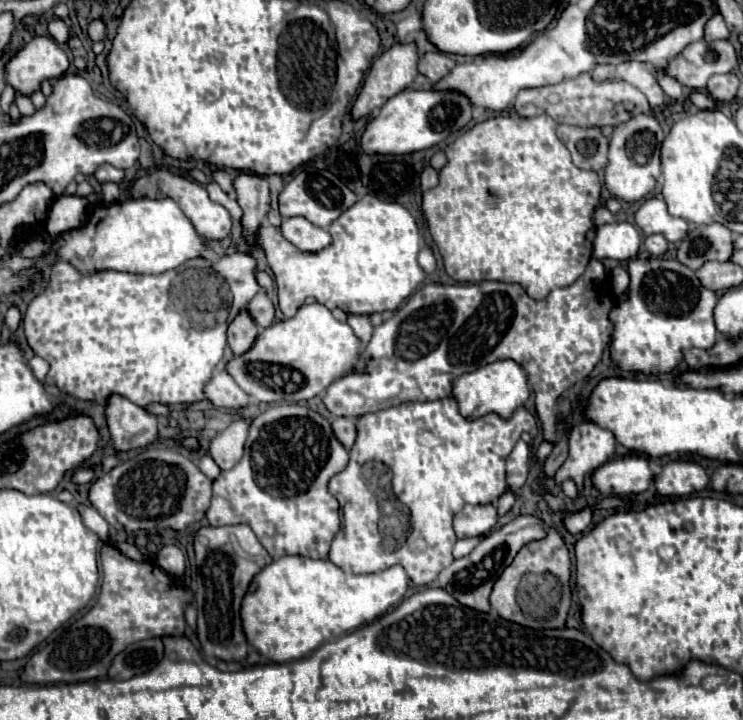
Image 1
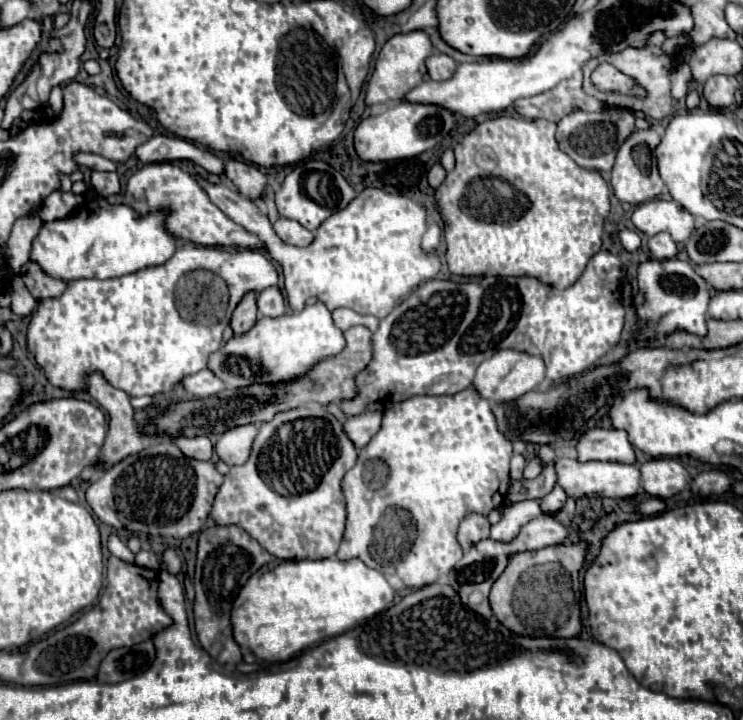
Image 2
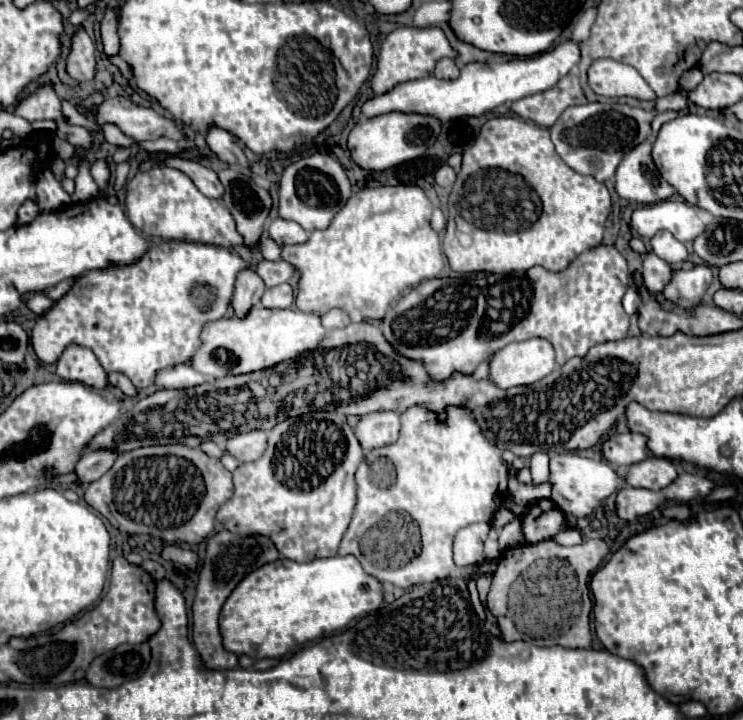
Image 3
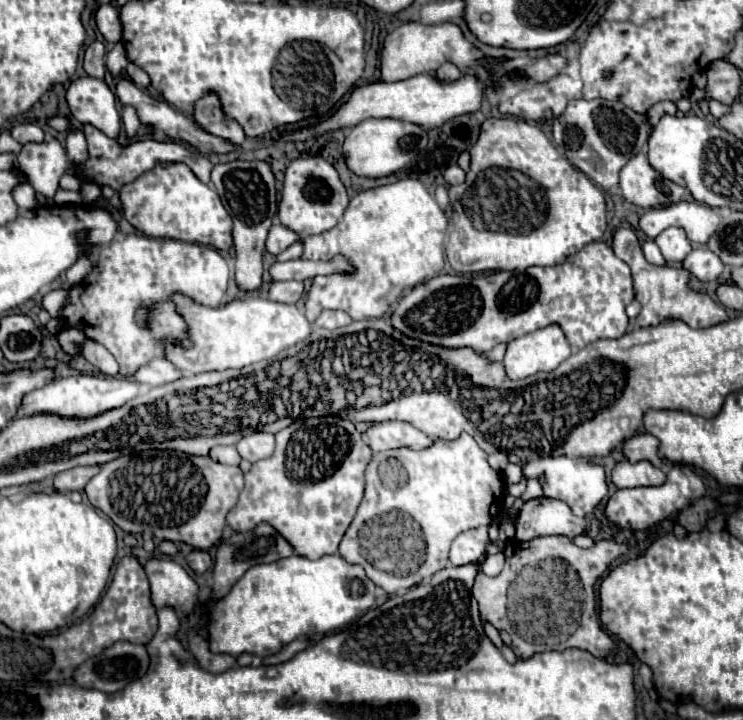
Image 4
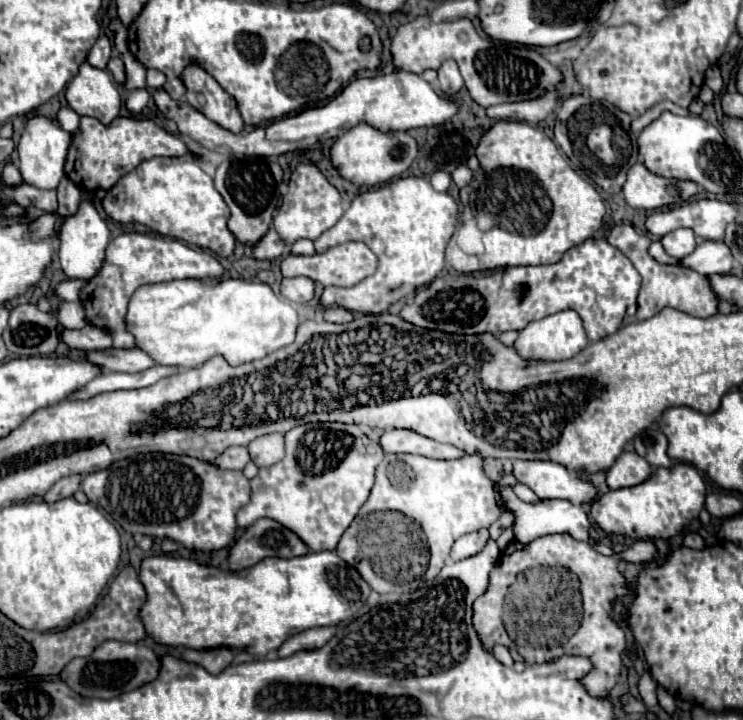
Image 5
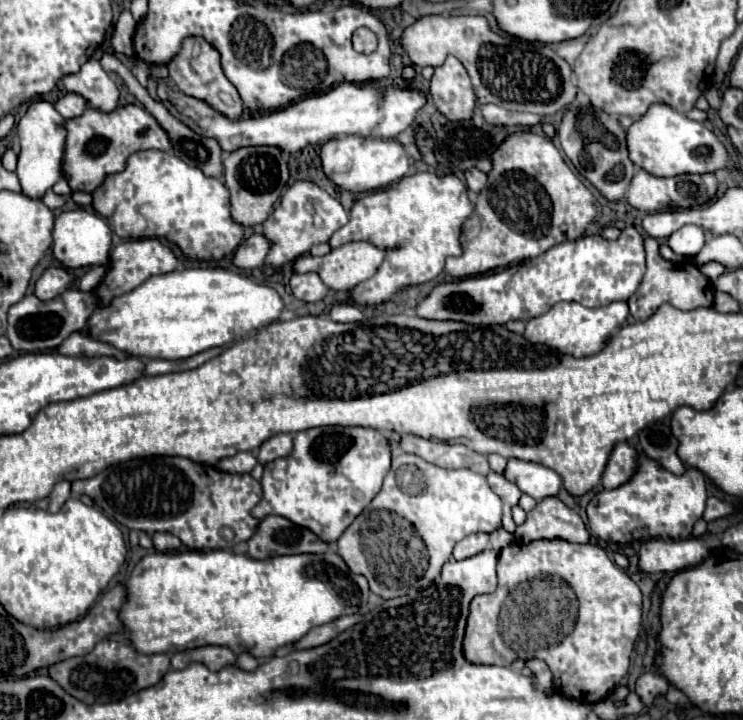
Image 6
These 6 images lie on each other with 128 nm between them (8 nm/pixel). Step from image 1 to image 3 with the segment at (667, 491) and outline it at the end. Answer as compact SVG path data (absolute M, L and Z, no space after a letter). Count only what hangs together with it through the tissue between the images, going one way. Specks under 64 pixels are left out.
M648 456L646 460L626 470L626 482L634 488L664 490L676 478L678 478L676 464L668 458L656 458L656 456Z

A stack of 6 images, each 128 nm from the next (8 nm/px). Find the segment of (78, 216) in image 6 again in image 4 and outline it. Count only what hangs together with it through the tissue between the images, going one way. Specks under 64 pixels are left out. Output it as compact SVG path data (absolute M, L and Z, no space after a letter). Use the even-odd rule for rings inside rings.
M94 182L82 184L82 200L84 200L86 204L92 204L98 196L100 196L100 186L98 186L98 184L94 184ZM80 258L68 272L66 272L66 278L68 278L68 282L70 282L70 286L74 286L74 284L80 284L82 280L84 280L84 276L88 274L92 270L92 262L90 262L90 258Z

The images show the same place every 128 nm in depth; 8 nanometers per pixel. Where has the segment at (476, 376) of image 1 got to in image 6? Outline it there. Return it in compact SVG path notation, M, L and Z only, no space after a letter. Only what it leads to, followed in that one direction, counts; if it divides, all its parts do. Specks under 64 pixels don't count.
M564 302L564 304L556 304L552 310L548 310L546 314L532 318L526 324L524 330L524 338L530 344L548 344L550 348L556 348L558 352L570 354L570 356L590 356L600 352L600 348L604 348L606 338L620 328L628 318L628 304L626 302L614 302L606 308L586 308L582 304L576 302Z

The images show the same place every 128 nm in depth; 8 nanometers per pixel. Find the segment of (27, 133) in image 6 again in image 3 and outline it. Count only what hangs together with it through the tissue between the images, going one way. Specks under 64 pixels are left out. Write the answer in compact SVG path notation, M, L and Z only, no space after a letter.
M46 168L38 174L36 180L36 204L40 206L42 212L56 212L58 208L66 206L72 202L70 194L62 188L62 184L54 178L52 170Z

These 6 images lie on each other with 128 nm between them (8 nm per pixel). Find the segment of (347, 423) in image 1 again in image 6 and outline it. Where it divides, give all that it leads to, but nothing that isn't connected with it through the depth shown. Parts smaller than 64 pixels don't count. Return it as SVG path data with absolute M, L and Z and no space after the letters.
M404 434L400 438L400 448L408 454L416 454L424 458L430 464L436 464L440 468L470 468L478 474L488 474L490 464L488 458L472 452L470 448L462 444L446 444L446 442L434 442L434 440L424 440L420 436Z

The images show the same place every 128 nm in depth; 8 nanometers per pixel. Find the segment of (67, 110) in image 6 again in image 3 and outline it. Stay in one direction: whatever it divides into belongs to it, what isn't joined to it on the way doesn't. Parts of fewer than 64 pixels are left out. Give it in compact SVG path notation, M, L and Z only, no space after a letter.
M80 162L78 166L78 176L76 176L76 192L72 194L72 200L74 202L88 202L88 200L94 200L98 196L98 186L96 182L92 180L90 176L90 164L86 162Z

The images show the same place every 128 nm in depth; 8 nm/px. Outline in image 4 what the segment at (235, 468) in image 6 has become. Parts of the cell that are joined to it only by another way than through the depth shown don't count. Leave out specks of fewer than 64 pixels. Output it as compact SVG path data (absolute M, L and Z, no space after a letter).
M216 446L216 448L212 448L210 458L216 462L222 462L222 464L238 464L242 460L234 446Z

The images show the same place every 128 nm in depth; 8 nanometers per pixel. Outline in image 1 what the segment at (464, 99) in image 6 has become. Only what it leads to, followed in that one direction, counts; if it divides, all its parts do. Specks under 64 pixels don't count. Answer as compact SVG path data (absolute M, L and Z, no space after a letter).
M428 52L418 60L418 72L426 76L430 84L436 84L438 80L442 80L452 70L452 66L454 66L454 60L450 60L442 52Z

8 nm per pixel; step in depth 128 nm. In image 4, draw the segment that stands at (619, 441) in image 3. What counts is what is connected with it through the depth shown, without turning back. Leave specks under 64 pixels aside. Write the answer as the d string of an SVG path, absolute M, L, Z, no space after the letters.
M648 432L634 434L632 438L628 438L624 442L624 446L622 446L622 454L630 462L648 460L654 466L662 466L662 460L658 456L658 440L652 434L648 434Z

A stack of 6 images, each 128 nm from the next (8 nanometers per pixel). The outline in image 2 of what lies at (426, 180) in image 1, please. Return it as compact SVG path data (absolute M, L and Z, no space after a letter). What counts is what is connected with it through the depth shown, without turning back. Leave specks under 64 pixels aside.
M434 164L434 166L430 168L430 172L428 172L428 184L430 184L432 188L438 188L438 186L442 184L444 176L446 176L444 168L442 168L440 164Z

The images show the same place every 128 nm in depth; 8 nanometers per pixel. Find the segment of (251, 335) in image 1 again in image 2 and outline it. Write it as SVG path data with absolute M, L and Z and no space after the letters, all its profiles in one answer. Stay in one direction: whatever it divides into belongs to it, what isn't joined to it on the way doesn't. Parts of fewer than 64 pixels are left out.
M250 292L250 294L246 294L246 296L242 298L242 302L236 306L236 310L234 310L234 314L232 314L232 320L230 320L230 326L232 326L234 334L240 336L240 334L248 332L248 330L256 324L256 320L258 320L256 298L254 298L254 294Z

